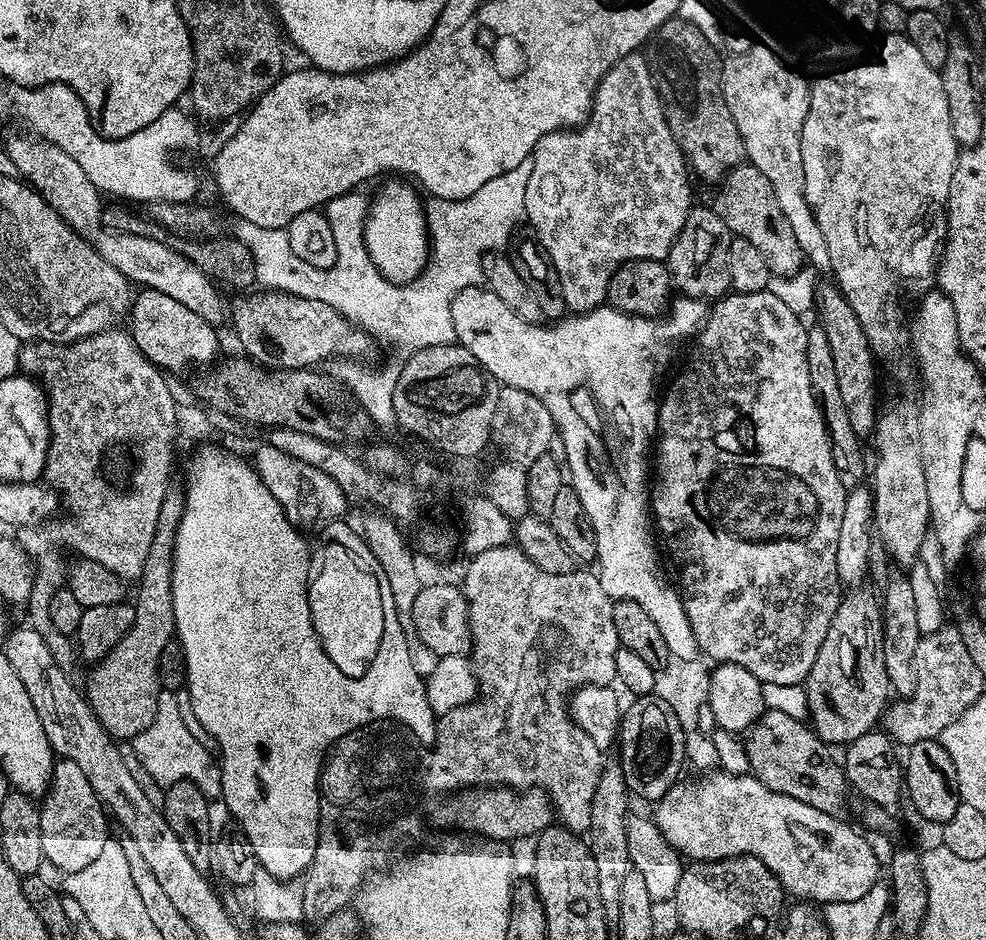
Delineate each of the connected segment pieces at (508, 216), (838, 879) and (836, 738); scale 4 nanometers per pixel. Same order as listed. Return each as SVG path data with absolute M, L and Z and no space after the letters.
M524 158L513 163L511 168L505 168L501 176L490 178L486 186L474 190L461 200L429 199L426 204L426 223L430 237L430 259L417 280L410 284L394 284L387 280L374 266L370 254L364 244L364 220L368 217L367 199L359 196L359 191L353 190L344 193L342 202L330 200L326 205L326 215L330 226L337 229L336 264L327 269L326 286L318 290L318 296L326 297L326 303L344 317L349 324L360 329L369 337L377 336L388 344L397 344L400 348L415 350L417 348L429 348L457 343L454 330L454 318L452 317L452 302L459 296L462 290L475 288L482 280L482 265L486 255L500 254L508 243L511 245L512 231L521 223L525 223L526 217L526 182L530 182L531 159Z
M751 774L735 776L724 792L728 792L728 816L736 816L736 824L732 824L732 832L736 832L736 836L672 836L672 845L685 857L692 860L724 860L728 856L753 856L778 877L786 893L820 906L854 902L881 879L882 864L880 868L880 860L868 845L867 838L859 836L833 813L814 810L814 806L806 806L806 802L778 794Z
M856 586L851 589L852 592L841 599L838 610L834 614L834 618L830 622L830 630L826 630L826 639L822 642L822 650L818 650L818 658L814 658L814 666L810 670L806 681L806 691L808 694L808 710L810 713L810 727L813 732L816 733L817 740L823 740L825 744L829 746L835 746L835 744L841 744L841 746L847 746L852 741L862 738L862 734L873 731L877 727L878 721L881 719L882 713L885 711L886 703L884 702L888 698L888 692L890 693L890 685L887 678L886 664L883 662L883 622L884 617L882 615L882 604L878 599L878 596L872 592L867 592L864 586Z

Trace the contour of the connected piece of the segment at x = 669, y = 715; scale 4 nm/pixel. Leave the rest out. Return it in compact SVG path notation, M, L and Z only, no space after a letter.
M640 698L632 709L620 718L618 733L618 763L624 771L625 786L633 797L641 796L651 802L660 801L679 779L680 766L685 764L686 745L683 728L677 714L657 698Z

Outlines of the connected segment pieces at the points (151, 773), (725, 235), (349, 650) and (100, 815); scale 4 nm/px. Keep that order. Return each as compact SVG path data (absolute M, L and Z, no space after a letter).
M161 691L158 698L158 710L154 714L154 722L142 730L136 739L131 741L130 748L136 751L144 772L160 787L160 790L167 790L172 784L189 780L198 788L204 788L201 794L208 792L206 799L216 796L216 792L222 790L222 782L216 784L216 774L220 771L217 757L208 753L208 748L196 737L197 733L182 722L182 712L178 710L175 692Z
M694 206L689 210L686 222L666 257L668 273L672 275L675 291L681 297L715 302L731 289L730 269L726 258L730 254L730 242L733 238L731 230L715 207Z
M328 544L324 553L320 556L320 569L313 571L308 586L308 601L310 602L310 614L316 617L317 628L320 628L324 636L324 651L332 653L332 659L343 668L344 672L359 673L371 659L372 653L377 651L382 642L382 626L384 615L382 606L386 602L386 592L381 581L376 581L372 572L367 572L362 565L356 561L356 556L348 548L340 544Z
M57 759L52 766L52 782L42 803L38 809L45 861L49 865L52 863L54 867L61 868L61 873L64 874L90 866L90 862L94 862L94 858L102 854L102 846L106 846L110 832L105 805L96 797L96 791L90 786L86 774L82 774L82 769L74 762Z

